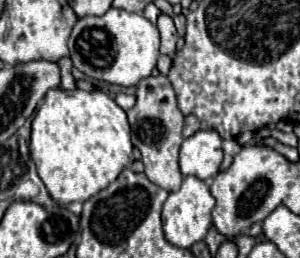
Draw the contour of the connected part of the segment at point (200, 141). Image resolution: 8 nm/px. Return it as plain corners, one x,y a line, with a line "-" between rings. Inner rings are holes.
200,129
192,137
184,139
180,147
182,175
194,175
206,181
218,173
220,163
222,163
222,139
216,131

